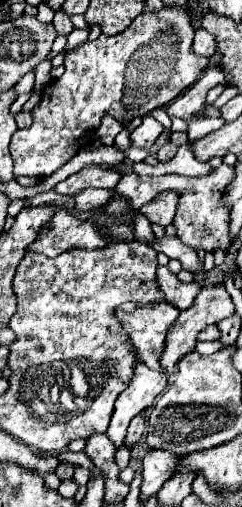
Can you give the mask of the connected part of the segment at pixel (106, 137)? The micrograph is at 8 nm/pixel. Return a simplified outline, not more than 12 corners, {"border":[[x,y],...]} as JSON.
{"border":[[104,116],[96,136],[100,144],[114,146],[122,126],[118,120]]}

